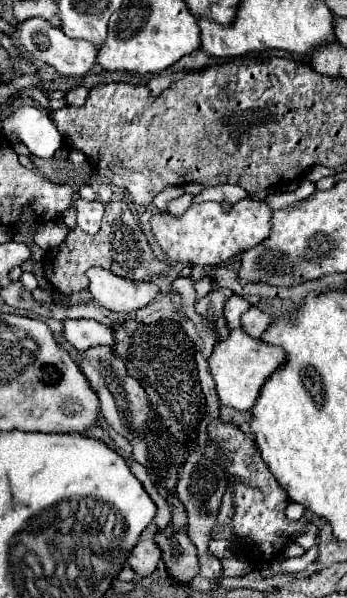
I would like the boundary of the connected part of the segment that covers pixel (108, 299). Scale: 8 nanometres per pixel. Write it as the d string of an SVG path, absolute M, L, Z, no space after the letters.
M93 267L93 271L89 271L89 291L99 305L115 313L143 309L161 293L161 289L151 281L133 283L99 267Z

